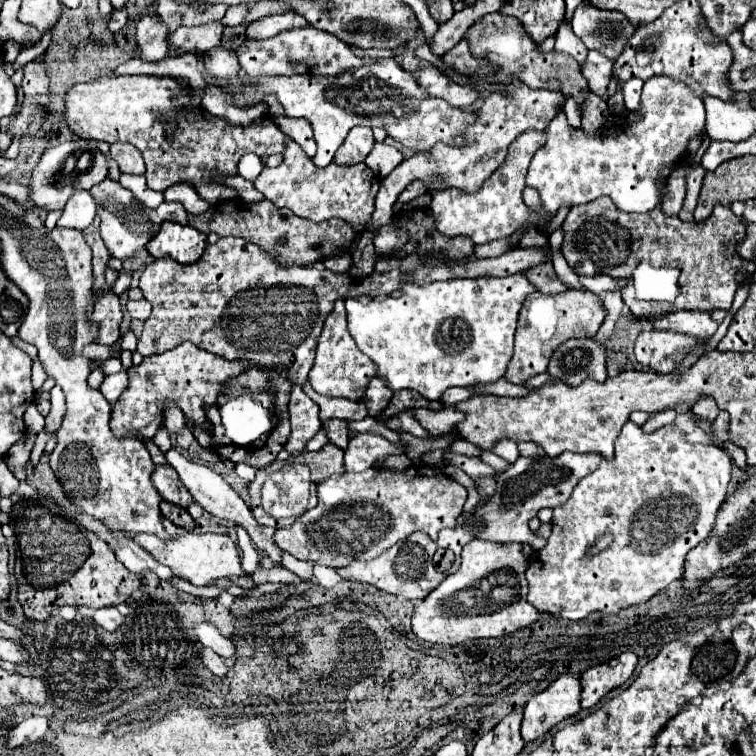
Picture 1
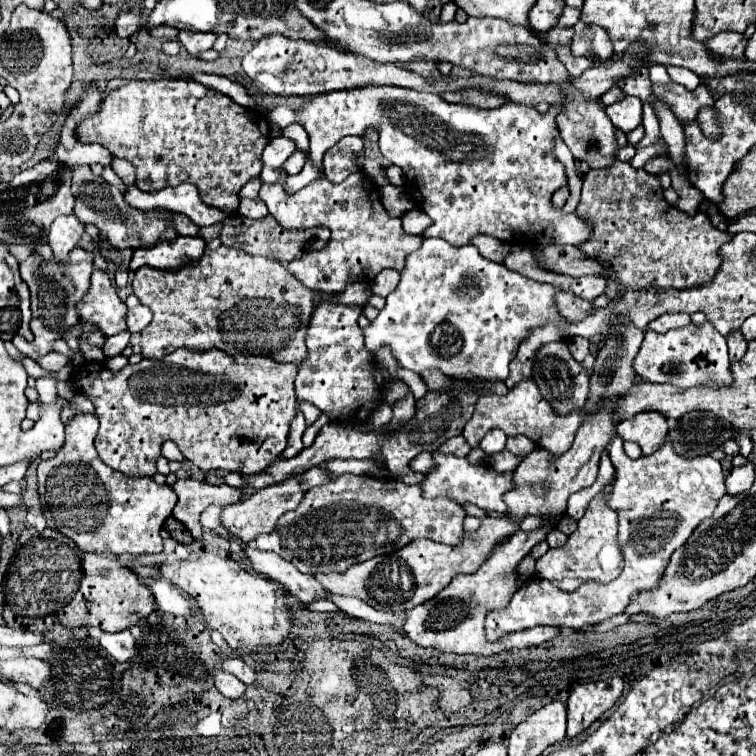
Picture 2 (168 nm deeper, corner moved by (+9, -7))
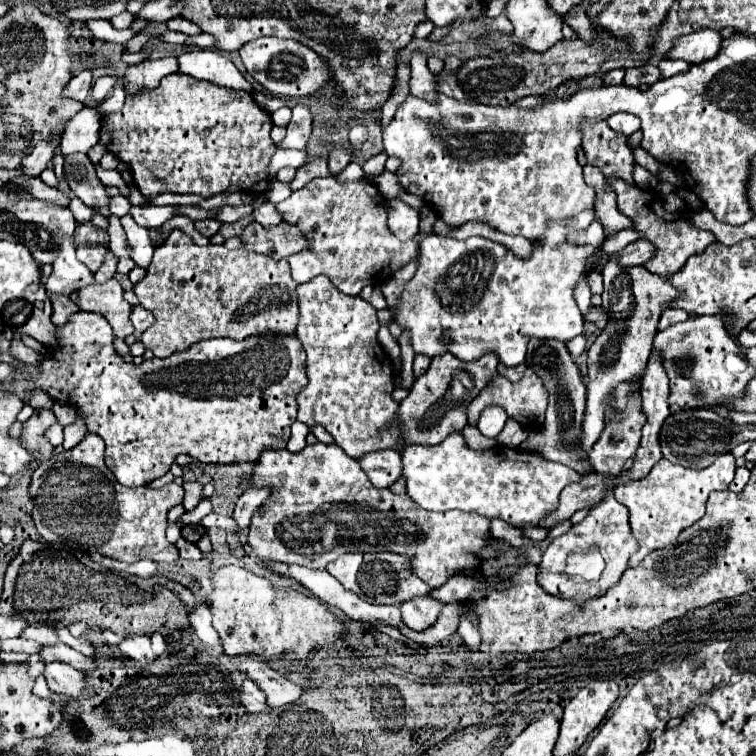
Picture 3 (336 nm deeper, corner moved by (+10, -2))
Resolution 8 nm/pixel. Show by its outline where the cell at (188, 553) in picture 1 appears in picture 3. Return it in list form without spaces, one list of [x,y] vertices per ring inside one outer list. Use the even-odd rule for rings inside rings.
[[[223,565],[209,579],[213,591],[207,597],[207,605],[227,655],[253,653],[263,659],[277,659],[287,653],[291,659],[305,659],[309,651],[329,645],[345,631],[329,607],[317,597],[307,597],[297,589],[275,587],[273,581],[239,565]]]

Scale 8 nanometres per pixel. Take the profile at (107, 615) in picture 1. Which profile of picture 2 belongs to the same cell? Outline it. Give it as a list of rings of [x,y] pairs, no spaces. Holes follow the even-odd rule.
[[[122,630],[114,634],[106,632],[102,634],[100,644],[116,662],[130,662],[136,656],[136,648],[138,648],[138,642],[130,634],[130,630]]]

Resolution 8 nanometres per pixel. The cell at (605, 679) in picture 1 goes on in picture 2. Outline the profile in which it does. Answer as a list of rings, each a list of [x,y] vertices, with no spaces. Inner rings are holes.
[[[610,678],[604,682],[590,682],[576,686],[568,698],[568,738],[576,738],[592,722],[596,722],[608,708],[612,708],[622,696],[624,682]]]

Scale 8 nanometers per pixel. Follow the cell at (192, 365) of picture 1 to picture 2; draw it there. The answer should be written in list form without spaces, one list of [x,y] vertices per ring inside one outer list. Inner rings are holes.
[[[178,348],[162,360],[142,358],[140,364],[128,364],[120,372],[110,372],[102,362],[84,362],[68,382],[76,392],[86,394],[94,404],[94,416],[100,420],[96,450],[104,464],[126,476],[154,476],[160,448],[166,440],[176,442],[180,452],[200,470],[228,470],[240,474],[258,474],[268,468],[286,448],[288,428],[296,416],[294,380],[298,366],[274,362],[268,356],[230,356],[218,348],[196,352]]]

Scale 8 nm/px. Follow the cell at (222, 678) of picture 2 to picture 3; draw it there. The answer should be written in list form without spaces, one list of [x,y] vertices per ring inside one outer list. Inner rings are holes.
[[[245,679],[239,687],[241,703],[247,711],[265,711],[265,695],[263,691],[249,679]]]

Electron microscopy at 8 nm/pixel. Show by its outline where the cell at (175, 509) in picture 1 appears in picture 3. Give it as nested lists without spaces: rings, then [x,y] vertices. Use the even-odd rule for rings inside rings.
[[[185,525],[181,529],[181,537],[187,539],[187,541],[191,541],[191,543],[197,543],[203,533],[205,533],[205,529],[201,525]]]

